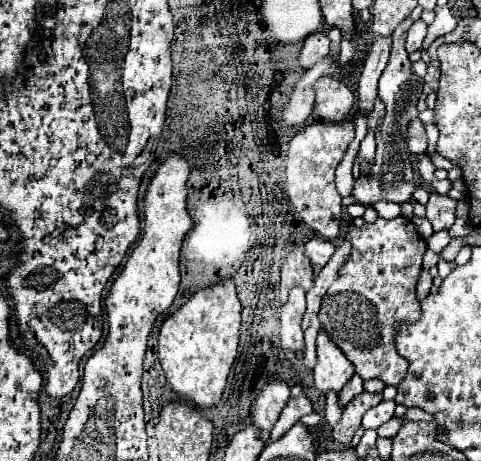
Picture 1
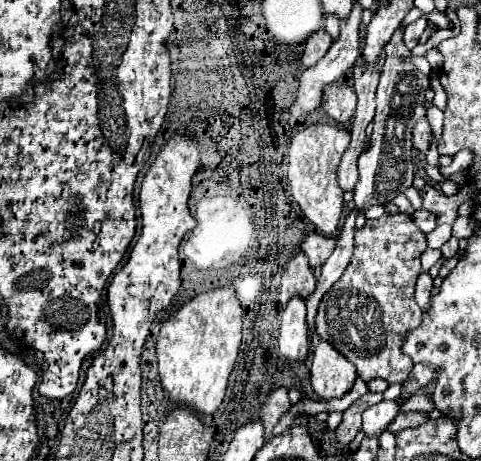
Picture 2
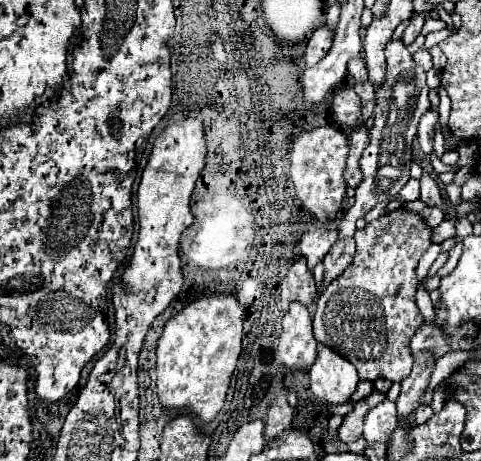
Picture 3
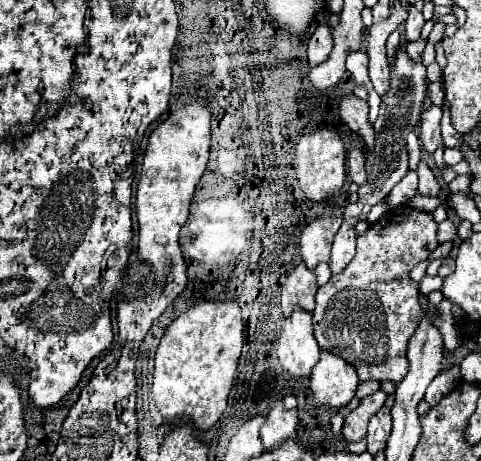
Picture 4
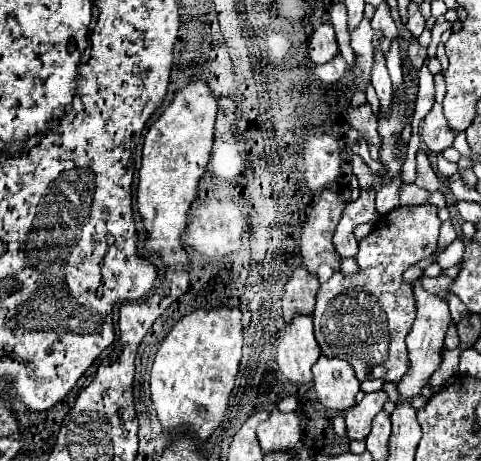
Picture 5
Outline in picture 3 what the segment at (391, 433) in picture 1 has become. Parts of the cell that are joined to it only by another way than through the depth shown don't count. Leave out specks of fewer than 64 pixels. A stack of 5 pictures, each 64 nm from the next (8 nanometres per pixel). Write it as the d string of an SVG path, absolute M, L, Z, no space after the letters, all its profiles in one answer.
M420 405L416 409L416 412L414 412L413 417L405 418L404 420L401 420L399 422L402 422L404 426L416 427L426 422L432 416L432 414L433 414L433 411L430 408L430 406Z

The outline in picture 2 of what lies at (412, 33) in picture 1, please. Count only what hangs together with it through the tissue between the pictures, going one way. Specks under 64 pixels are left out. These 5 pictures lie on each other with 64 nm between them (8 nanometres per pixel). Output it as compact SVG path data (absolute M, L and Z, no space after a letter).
M424 16L418 18L416 22L412 22L410 26L406 26L406 30L404 30L404 44L406 44L410 50L418 44L418 38L422 36L424 28L426 28L426 18L424 18Z

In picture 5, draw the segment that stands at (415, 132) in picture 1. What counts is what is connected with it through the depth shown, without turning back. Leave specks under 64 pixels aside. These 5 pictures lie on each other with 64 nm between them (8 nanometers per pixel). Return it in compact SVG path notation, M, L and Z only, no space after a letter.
M434 102L432 110L424 118L422 140L434 152L442 152L442 150L450 148L452 142L454 142L454 132L446 124L446 118L444 118L444 112L442 112L442 104L438 104L438 102Z

